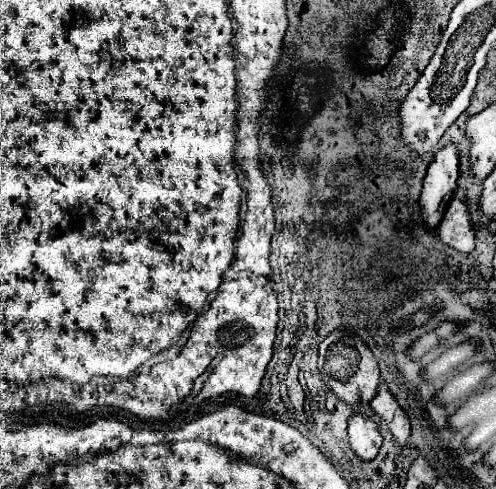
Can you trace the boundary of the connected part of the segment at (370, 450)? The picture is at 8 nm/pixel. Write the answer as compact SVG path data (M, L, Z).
M353 414L349 418L349 436L351 448L361 460L373 460L383 444L383 436L377 424L363 414Z

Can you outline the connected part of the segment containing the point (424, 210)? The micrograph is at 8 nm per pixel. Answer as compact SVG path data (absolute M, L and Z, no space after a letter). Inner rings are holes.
M447 144L443 150L435 154L435 160L427 168L427 176L423 178L423 190L419 196L419 208L421 208L421 218L427 230L435 230L443 218L443 212L447 210L447 204L457 188L455 180L459 176L459 156L453 144Z

